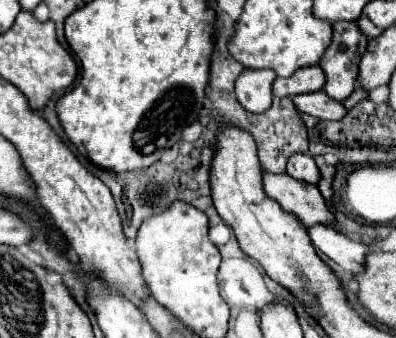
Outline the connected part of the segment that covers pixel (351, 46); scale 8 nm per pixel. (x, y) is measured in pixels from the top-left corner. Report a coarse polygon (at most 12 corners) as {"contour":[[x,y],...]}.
{"contour":[[356,20],[332,24],[322,56],[326,94],[346,100],[368,38]]}

